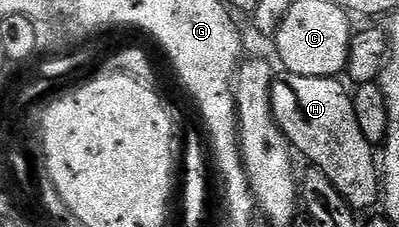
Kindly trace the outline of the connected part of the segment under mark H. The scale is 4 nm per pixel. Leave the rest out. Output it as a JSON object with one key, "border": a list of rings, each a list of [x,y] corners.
{"border":[[[286,72],[272,82],[272,118],[276,126],[284,132],[291,148],[300,153],[317,169],[321,169],[334,183],[334,187],[351,205],[353,210],[368,209],[379,202],[382,197],[382,177],[378,172],[378,157],[372,154],[373,142],[362,135],[362,127],[358,127],[356,118],[356,102],[351,92],[344,90],[344,85],[336,77],[307,77],[297,73]]]}

